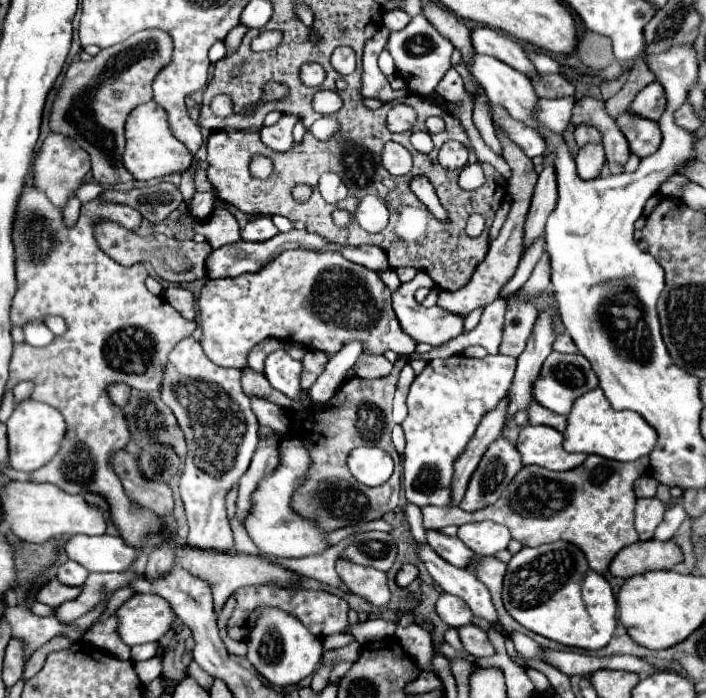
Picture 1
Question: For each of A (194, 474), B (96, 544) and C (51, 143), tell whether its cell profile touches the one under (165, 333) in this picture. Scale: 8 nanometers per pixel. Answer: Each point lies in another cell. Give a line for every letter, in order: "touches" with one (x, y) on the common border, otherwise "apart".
A: touches (167, 359)
B: touches (128, 544)
C: touches (45, 194)

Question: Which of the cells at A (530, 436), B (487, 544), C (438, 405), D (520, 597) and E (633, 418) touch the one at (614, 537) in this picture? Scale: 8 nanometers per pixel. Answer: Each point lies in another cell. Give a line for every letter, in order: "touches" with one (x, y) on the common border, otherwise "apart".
A: touches (556, 470)
B: touches (493, 522)
C: touches (436, 505)
D: touches (575, 546)
E: touches (617, 460)

